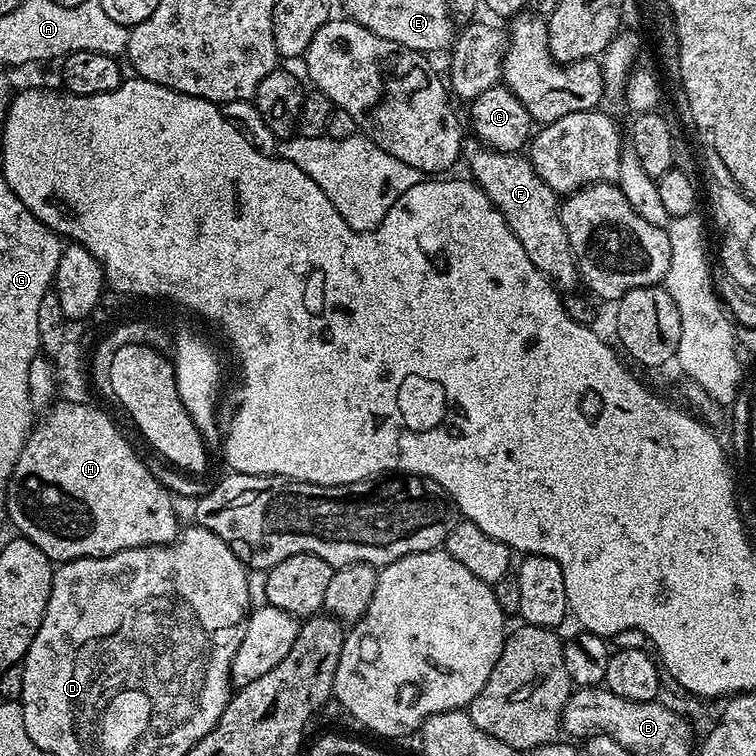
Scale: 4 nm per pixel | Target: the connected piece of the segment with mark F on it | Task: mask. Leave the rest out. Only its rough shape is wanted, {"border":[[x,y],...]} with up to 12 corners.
{"border":[[487,146],[471,179],[557,289],[581,283],[558,194]]}

